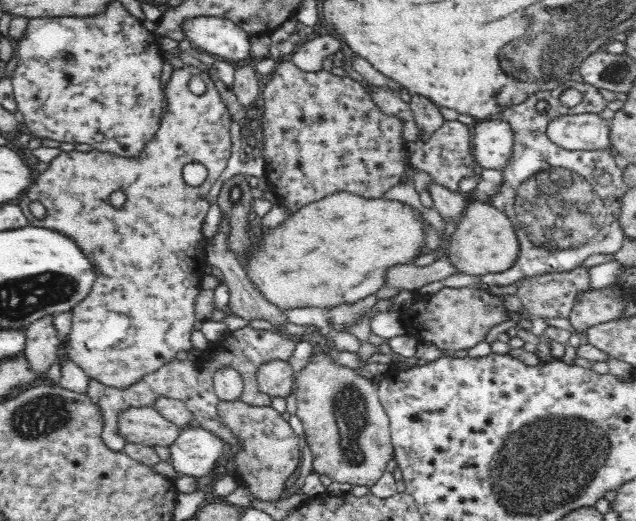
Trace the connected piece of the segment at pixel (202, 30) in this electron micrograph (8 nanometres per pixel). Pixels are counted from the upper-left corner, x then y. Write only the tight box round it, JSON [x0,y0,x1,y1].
[184,16,251,60]

